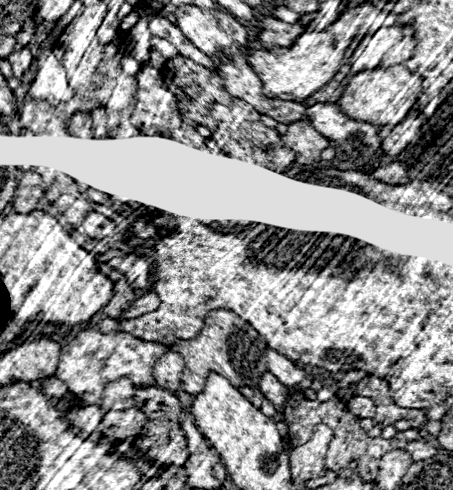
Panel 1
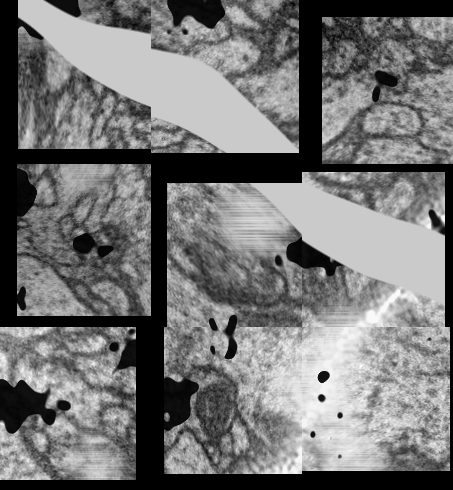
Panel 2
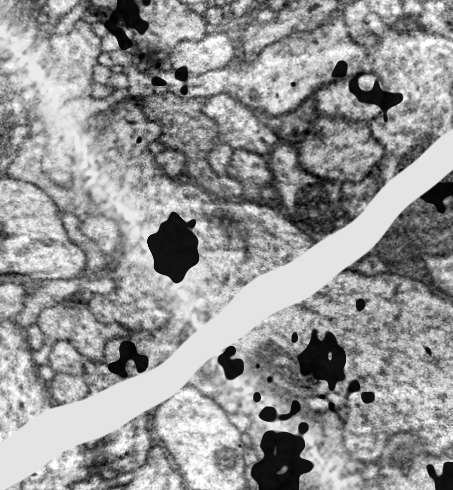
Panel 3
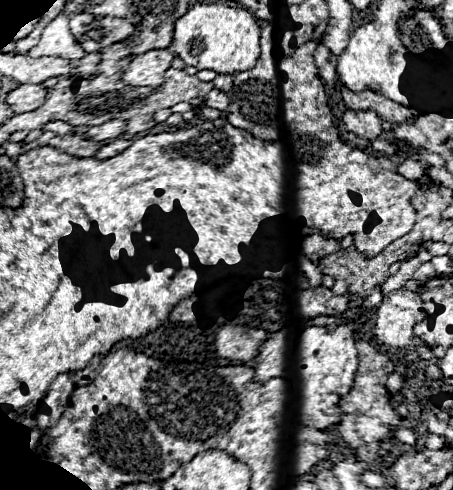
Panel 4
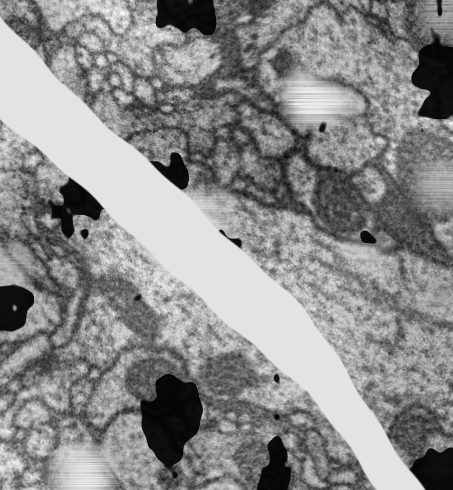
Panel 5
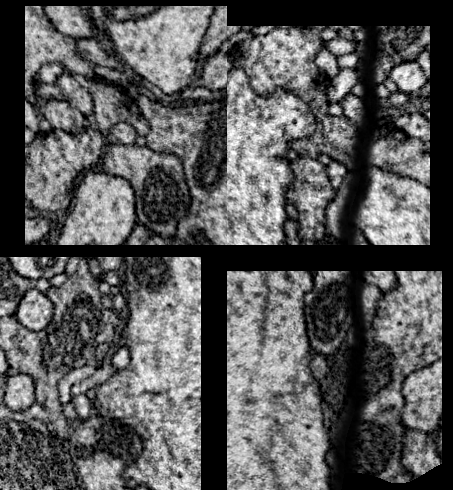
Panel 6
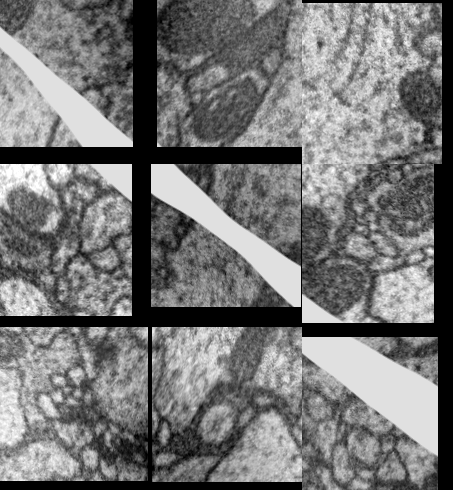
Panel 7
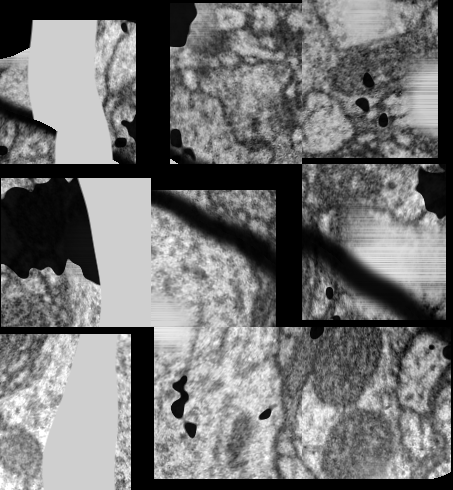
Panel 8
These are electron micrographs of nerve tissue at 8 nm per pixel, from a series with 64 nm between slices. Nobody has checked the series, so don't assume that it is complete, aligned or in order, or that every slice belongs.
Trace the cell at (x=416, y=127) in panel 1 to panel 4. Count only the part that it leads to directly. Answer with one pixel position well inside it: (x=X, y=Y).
(x=237, y=342)

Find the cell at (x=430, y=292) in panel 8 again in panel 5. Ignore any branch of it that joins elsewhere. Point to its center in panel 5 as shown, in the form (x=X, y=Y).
(x=378, y=10)

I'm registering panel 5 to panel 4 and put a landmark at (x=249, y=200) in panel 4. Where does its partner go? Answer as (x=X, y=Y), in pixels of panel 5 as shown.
(x=284, y=280)

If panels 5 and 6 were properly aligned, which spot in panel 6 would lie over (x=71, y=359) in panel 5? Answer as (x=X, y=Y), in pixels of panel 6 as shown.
(x=142, y=114)

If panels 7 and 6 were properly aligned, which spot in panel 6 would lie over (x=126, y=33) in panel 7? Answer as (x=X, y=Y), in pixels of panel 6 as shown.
(x=387, y=352)

